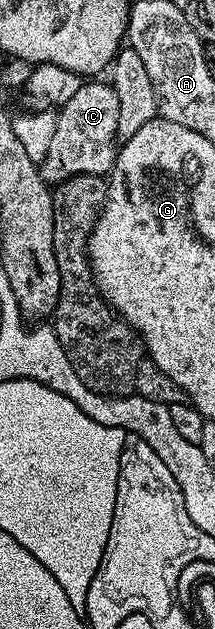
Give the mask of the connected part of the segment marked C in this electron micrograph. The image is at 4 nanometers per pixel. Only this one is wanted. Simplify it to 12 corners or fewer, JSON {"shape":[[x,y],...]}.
{"shape":[[81,83],[38,164],[49,186],[116,163],[118,94]]}

